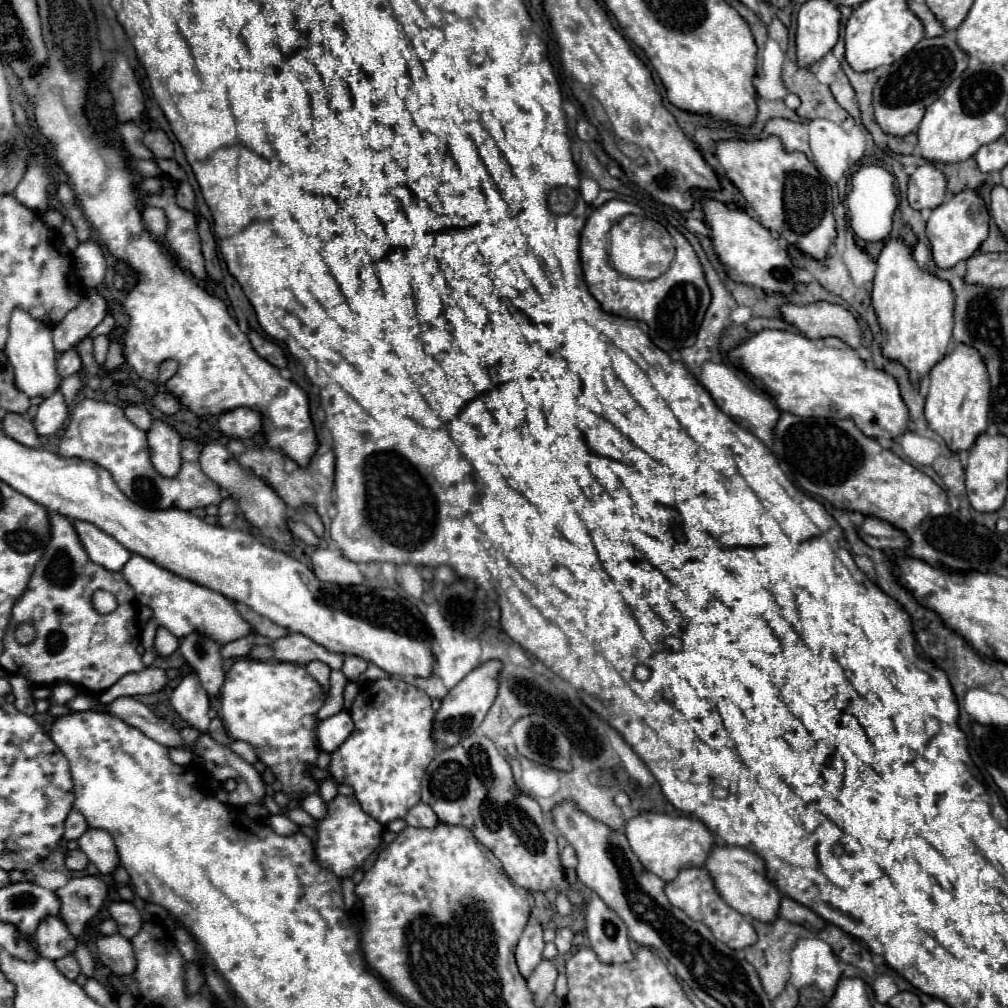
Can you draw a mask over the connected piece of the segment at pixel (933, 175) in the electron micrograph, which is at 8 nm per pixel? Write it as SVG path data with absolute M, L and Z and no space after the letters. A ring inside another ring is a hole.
M932 163L920 165L908 181L908 203L912 209L934 209L944 201L944 177Z

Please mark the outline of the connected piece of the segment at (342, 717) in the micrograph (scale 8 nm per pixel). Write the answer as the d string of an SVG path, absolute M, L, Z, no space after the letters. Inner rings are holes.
M340 711L340 713L324 719L318 729L318 739L320 739L322 751L334 753L350 737L352 731L354 731L354 721L348 711Z

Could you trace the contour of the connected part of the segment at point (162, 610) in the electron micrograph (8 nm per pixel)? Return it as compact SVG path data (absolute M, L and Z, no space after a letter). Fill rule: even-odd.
M136 553L130 557L126 567L122 569L122 575L130 583L130 587L136 591L134 595L136 595L138 603L146 605L154 611L154 617L142 629L142 639L140 639L145 649L145 654L142 655L145 666L152 665L155 660L155 654L152 654L154 653L152 643L154 643L154 635L156 635L158 625L164 625L166 629L170 629L178 639L196 631L196 633L206 635L208 639L216 641L218 645L226 645L226 643L232 643L236 639L256 633L252 629L252 625L246 619L242 619L238 609L234 607L234 601L230 601L222 593L216 593L208 587L200 587L176 573L170 573L168 569L164 569L164 567L136 555Z

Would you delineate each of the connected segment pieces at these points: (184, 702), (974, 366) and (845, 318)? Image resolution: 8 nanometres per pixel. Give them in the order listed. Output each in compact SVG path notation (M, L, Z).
M188 673L180 685L174 689L170 697L172 707L178 711L178 715L190 723L196 731L206 733L210 725L208 709L210 709L210 699L204 693L198 677L194 673Z
M956 345L952 353L948 353L932 371L930 371L930 395L926 399L924 417L928 427L936 431L946 447L952 453L970 451L974 441L986 431L988 427L988 371L984 363L968 345Z
M816 301L810 305L780 305L780 315L786 323L800 329L810 339L838 337L850 347L862 343L862 331L854 315L842 307L826 301Z

